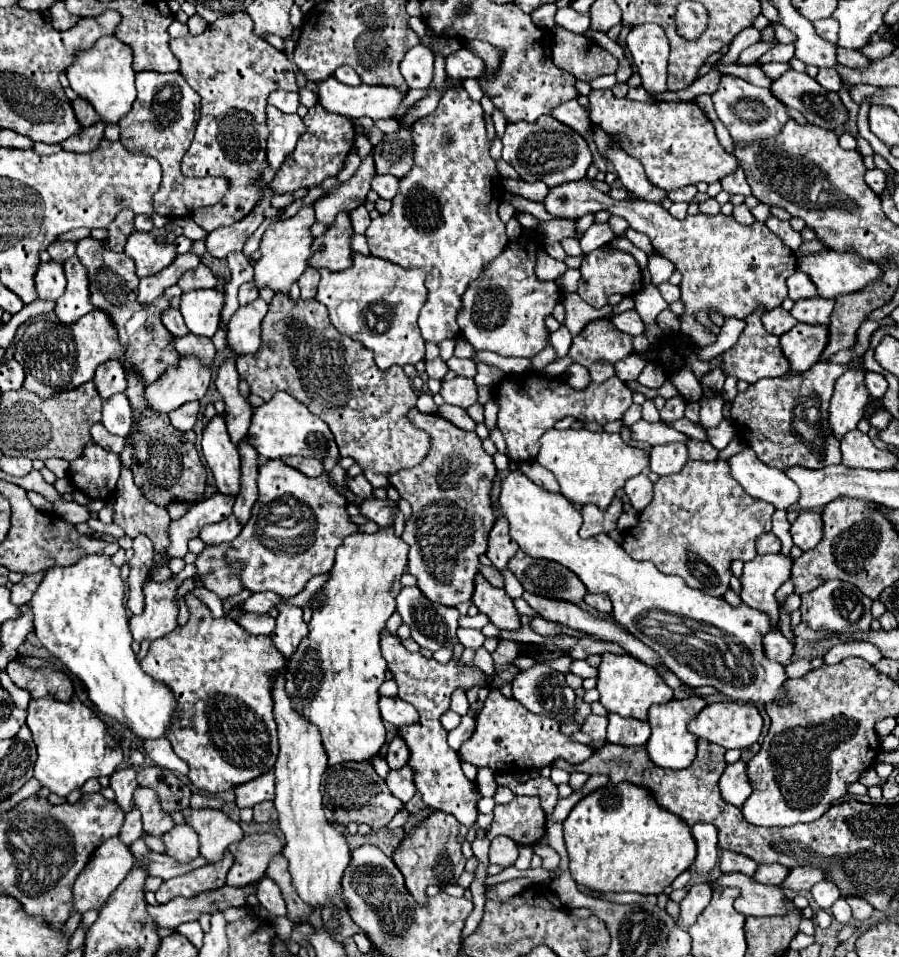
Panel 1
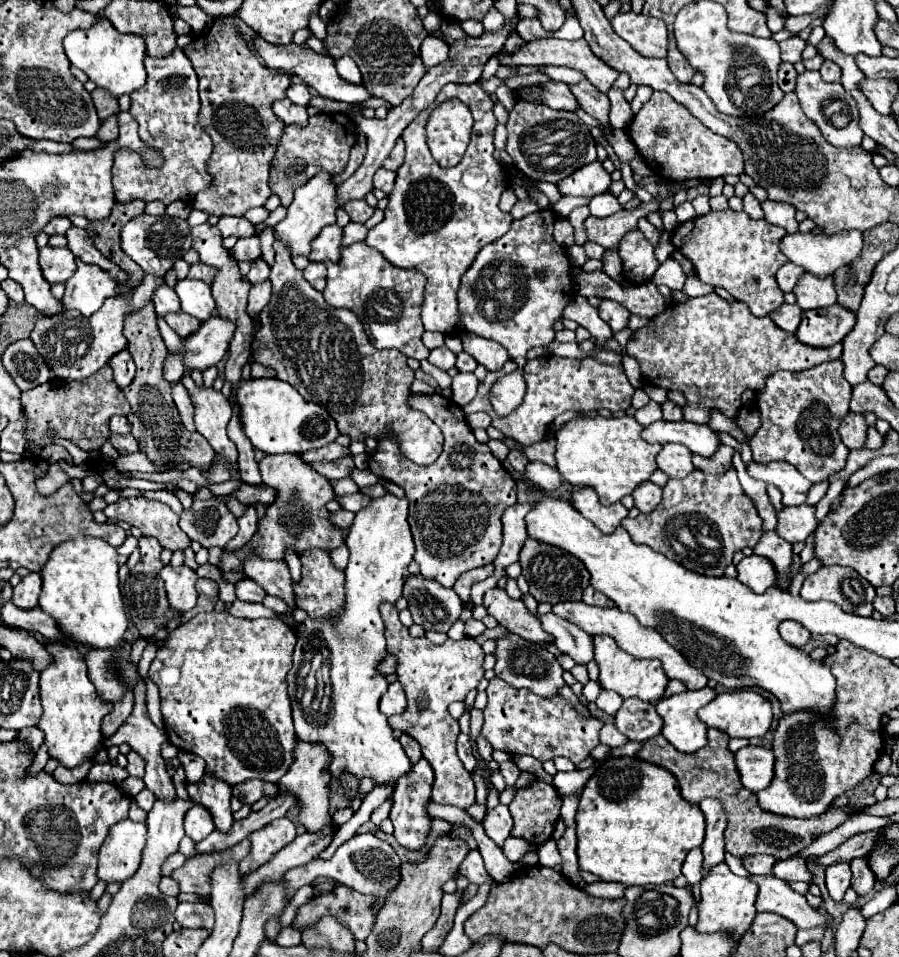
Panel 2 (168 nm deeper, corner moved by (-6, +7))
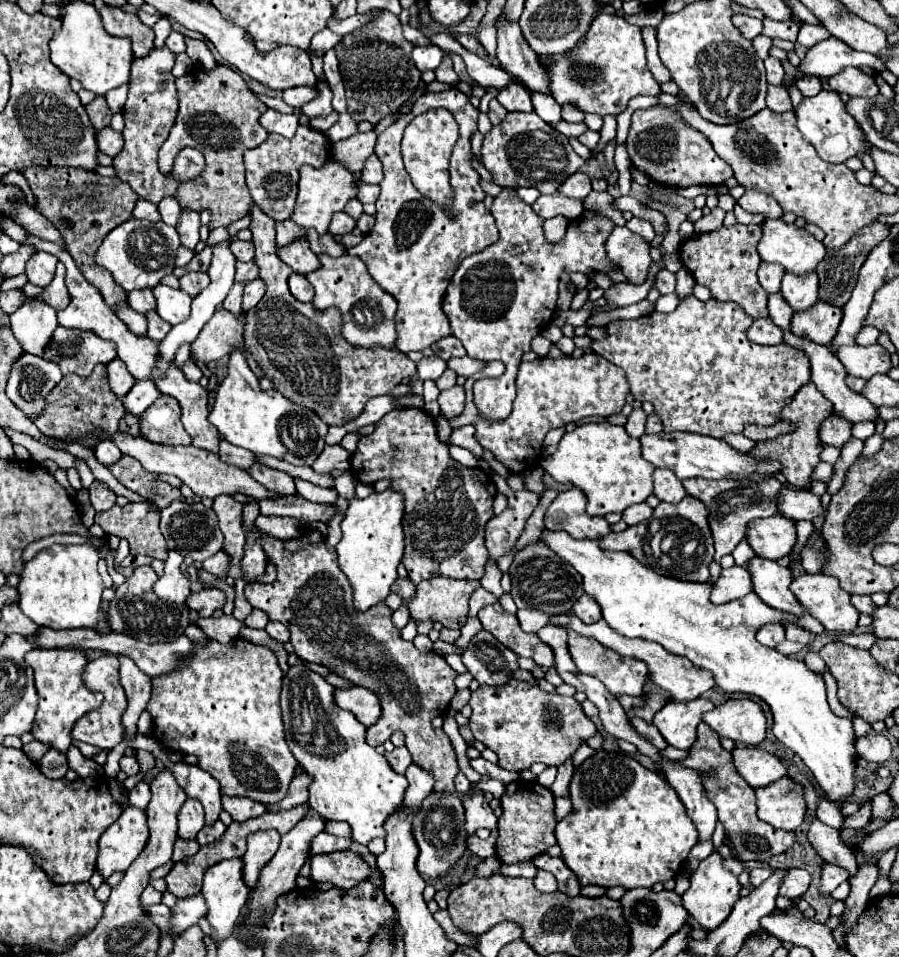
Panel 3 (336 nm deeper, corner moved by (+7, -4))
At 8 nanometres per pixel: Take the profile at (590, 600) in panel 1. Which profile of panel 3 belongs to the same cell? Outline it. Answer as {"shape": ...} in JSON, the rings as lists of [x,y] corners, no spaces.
{"shape":[[[586,593],[576,601],[574,605],[574,615],[582,619],[582,623],[596,623],[602,619],[602,611],[600,607],[594,603],[594,599],[590,599]]]}

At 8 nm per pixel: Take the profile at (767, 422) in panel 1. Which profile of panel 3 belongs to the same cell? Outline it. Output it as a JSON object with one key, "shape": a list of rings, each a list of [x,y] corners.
{"shape":[[[806,383],[794,397],[792,397],[792,403],[786,405],[782,409],[782,419],[784,421],[792,421],[796,425],[796,431],[790,433],[790,435],[782,435],[778,439],[772,439],[772,441],[760,441],[756,449],[752,449],[750,453],[756,457],[756,459],[778,459],[780,463],[784,463],[784,469],[782,469],[782,475],[786,477],[788,483],[796,485],[796,487],[804,487],[812,475],[812,469],[816,463],[820,463],[820,437],[818,437],[818,429],[820,429],[820,423],[830,417],[834,413],[834,409],[830,407],[830,401],[814,387],[814,383]]]}

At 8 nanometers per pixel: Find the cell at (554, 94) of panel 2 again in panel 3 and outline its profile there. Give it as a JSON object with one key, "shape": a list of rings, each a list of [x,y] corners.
{"shape":[[[510,83],[506,87],[500,89],[498,93],[498,103],[506,109],[506,111],[532,111],[532,101],[530,101],[530,93],[526,91],[526,87]]]}

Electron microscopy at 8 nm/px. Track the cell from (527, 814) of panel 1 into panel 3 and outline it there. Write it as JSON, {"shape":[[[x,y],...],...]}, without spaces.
{"shape":[[[512,781],[506,785],[506,793],[500,797],[502,815],[498,817],[498,839],[496,839],[496,855],[502,863],[522,863],[530,861],[548,851],[548,847],[556,845],[554,827],[554,795],[550,789],[542,787],[536,781]]]}

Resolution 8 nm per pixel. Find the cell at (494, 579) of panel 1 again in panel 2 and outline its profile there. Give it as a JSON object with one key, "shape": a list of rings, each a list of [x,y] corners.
{"shape":[[[487,564],[487,566],[481,566],[481,568],[475,568],[475,570],[465,572],[465,574],[455,582],[453,590],[461,596],[461,600],[463,600],[463,604],[465,604],[465,606],[471,606],[471,602],[469,602],[471,586],[473,586],[475,582],[481,582],[481,580],[485,580],[485,578],[493,576],[493,572],[495,572],[495,566],[493,566],[493,564]]]}

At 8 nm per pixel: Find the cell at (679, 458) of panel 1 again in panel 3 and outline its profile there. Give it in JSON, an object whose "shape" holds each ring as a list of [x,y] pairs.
{"shape":[[[668,469],[654,471],[654,495],[666,503],[680,503],[686,497],[686,491],[680,479]]]}

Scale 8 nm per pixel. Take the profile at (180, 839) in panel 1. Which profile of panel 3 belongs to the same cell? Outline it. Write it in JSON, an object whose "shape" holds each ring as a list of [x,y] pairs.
{"shape":[[[186,799],[178,813],[178,837],[194,839],[196,833],[204,827],[204,809],[198,799]]]}

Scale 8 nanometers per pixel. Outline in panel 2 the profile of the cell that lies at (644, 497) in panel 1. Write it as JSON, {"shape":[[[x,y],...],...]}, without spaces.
{"shape":[[[647,480],[647,482],[639,484],[639,488],[635,488],[633,498],[635,498],[635,506],[641,512],[651,512],[661,502],[661,488]]]}

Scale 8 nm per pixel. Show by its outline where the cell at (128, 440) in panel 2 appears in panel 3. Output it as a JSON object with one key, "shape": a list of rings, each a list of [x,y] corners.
{"shape":[[[124,455],[116,465],[112,465],[110,471],[124,487],[138,493],[146,501],[154,503],[158,509],[168,507],[170,503],[182,499],[180,489],[160,481],[158,475],[148,473],[136,459],[130,459],[128,455]]]}

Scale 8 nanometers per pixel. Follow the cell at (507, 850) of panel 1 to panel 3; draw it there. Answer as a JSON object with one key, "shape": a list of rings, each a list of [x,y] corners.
{"shape":[[[470,787],[470,797],[462,801],[464,811],[466,811],[466,831],[472,835],[476,829],[486,827],[486,829],[496,829],[498,827],[498,819],[492,813],[490,805],[484,801],[484,791]]]}

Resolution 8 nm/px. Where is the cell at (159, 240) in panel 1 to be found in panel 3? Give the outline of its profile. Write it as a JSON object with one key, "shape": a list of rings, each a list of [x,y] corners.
{"shape":[[[128,219],[126,223],[114,227],[102,245],[98,247],[94,261],[112,273],[112,279],[124,289],[134,291],[142,287],[156,287],[162,277],[170,275],[176,267],[176,251],[180,247],[180,239],[174,227],[164,221],[152,223],[144,219]]]}

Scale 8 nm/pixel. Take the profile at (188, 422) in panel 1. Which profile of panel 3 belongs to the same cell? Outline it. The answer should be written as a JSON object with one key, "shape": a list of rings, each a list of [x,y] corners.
{"shape":[[[160,395],[142,415],[140,433],[150,443],[162,445],[190,445],[192,437],[180,423],[180,405],[174,397]]]}

